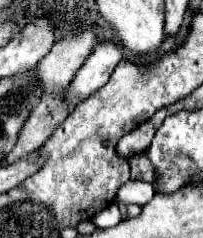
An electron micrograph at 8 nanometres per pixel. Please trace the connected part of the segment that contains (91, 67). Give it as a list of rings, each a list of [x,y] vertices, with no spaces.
[[[102,42],[94,48],[82,68],[76,72],[70,88],[68,88],[68,102],[74,106],[80,100],[88,98],[100,86],[104,86],[122,60],[122,48],[114,42]]]

